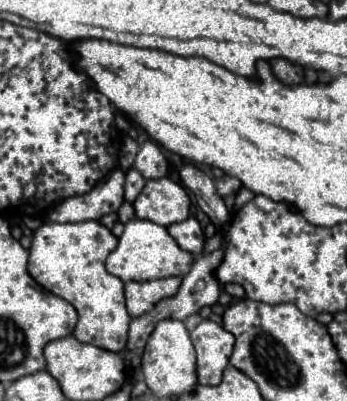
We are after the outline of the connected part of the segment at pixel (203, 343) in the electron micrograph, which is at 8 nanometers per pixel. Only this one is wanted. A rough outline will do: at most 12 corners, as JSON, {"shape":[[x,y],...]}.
{"shape":[[205,319],[191,331],[199,385],[219,385],[233,333]]}

